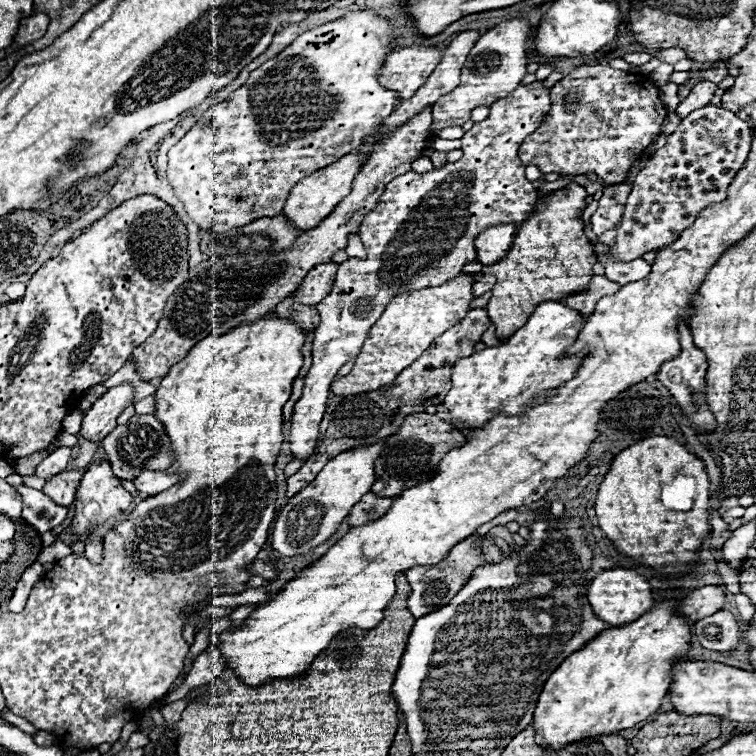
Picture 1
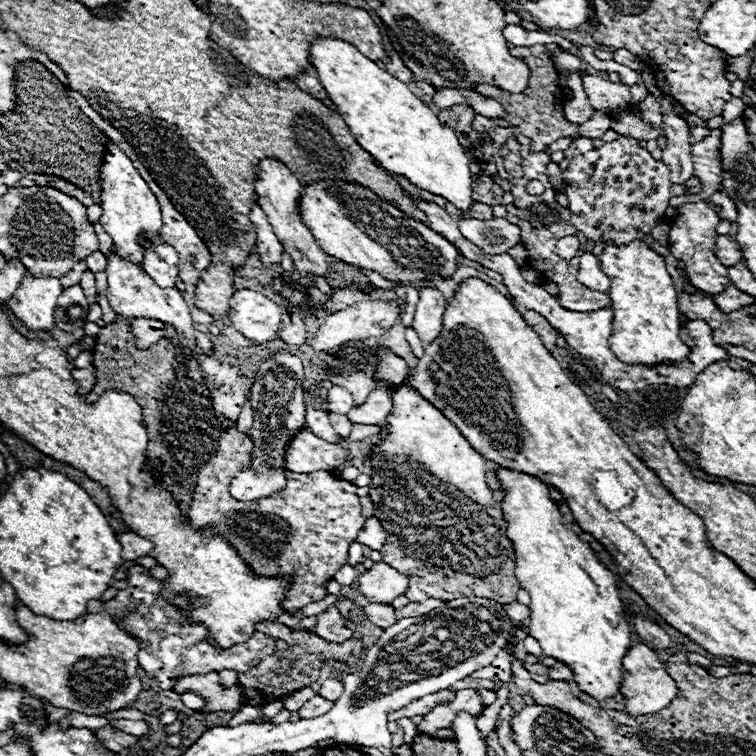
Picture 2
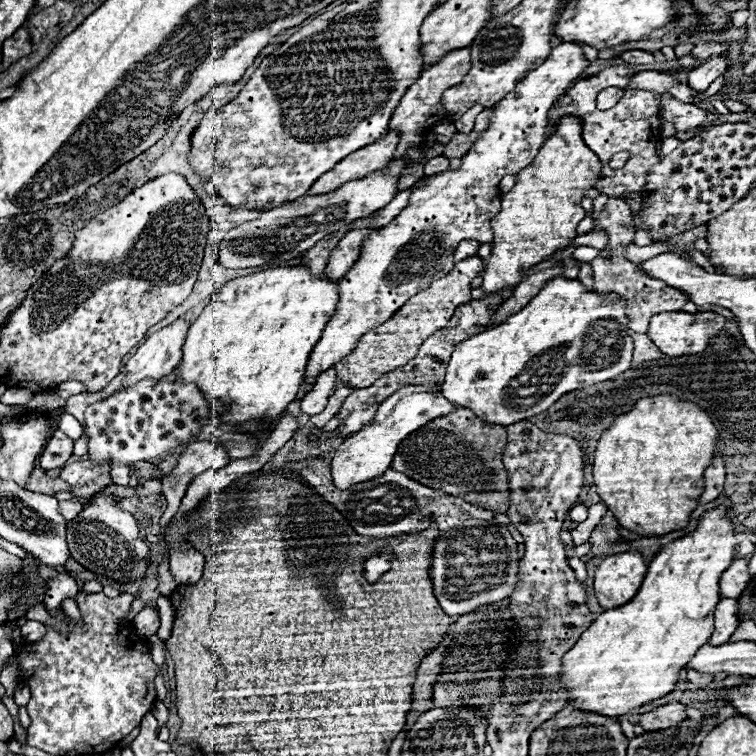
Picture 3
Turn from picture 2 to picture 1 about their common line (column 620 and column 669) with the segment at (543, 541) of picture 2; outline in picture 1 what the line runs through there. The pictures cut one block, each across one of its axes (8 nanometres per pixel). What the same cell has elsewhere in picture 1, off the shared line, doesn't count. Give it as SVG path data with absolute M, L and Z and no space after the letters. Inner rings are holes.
M660 600L650 612L636 622L604 630L598 638L586 644L582 650L570 654L558 670L546 680L542 694L534 710L534 740L546 750L562 750L570 742L578 742L590 736L616 734L626 728L634 728L638 722L654 714L662 700L668 696L670 668L678 658L684 658L690 650L690 624L686 618L674 614L678 600Z

